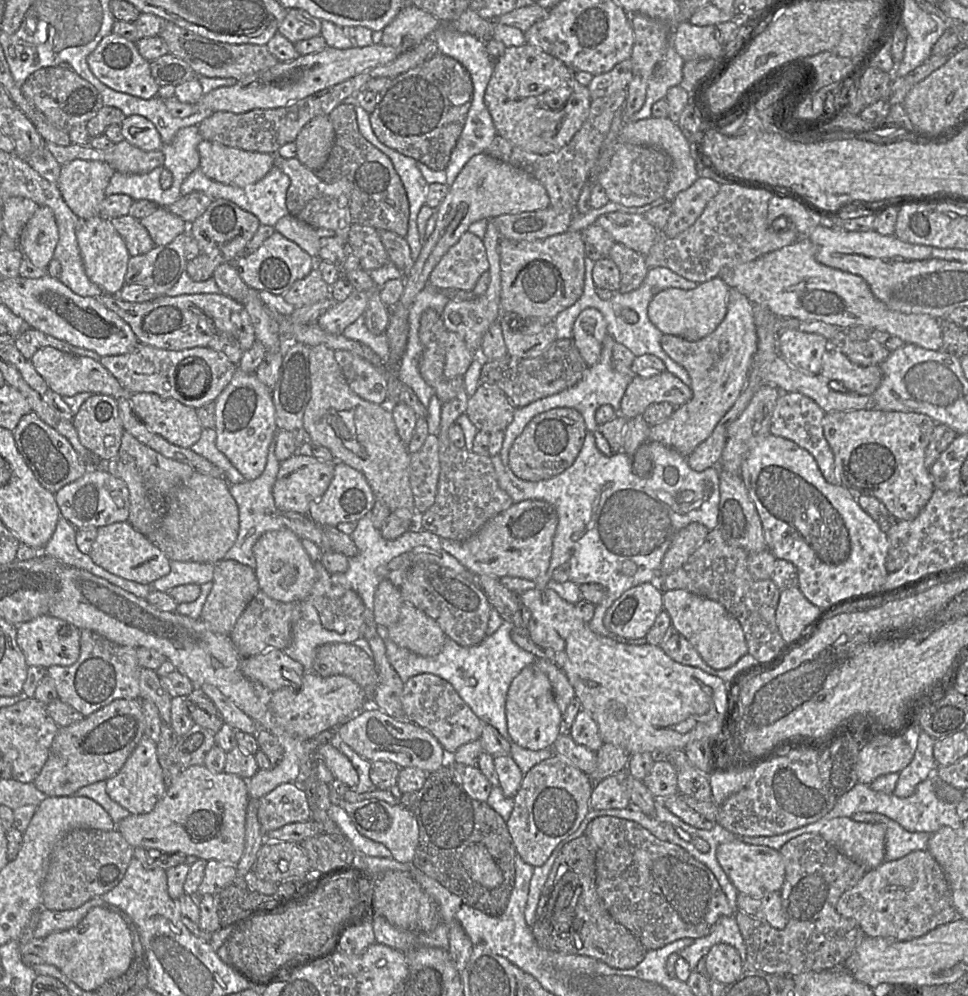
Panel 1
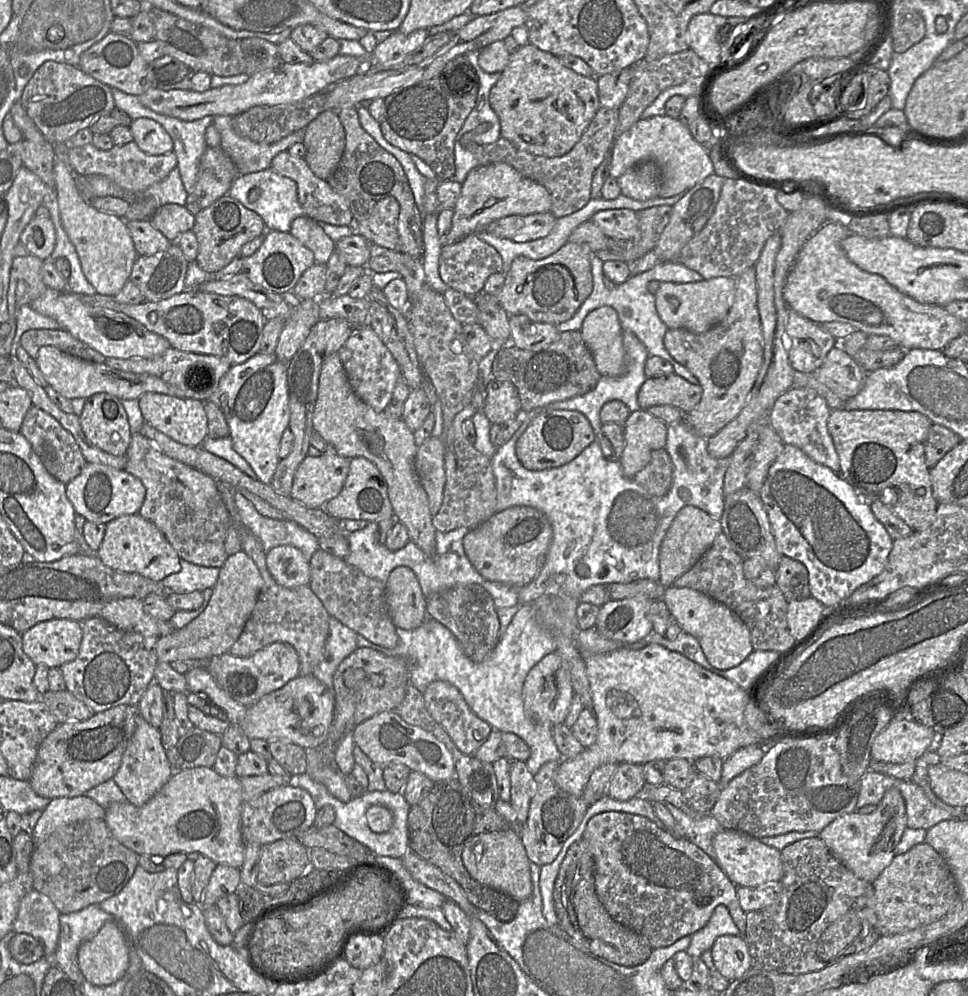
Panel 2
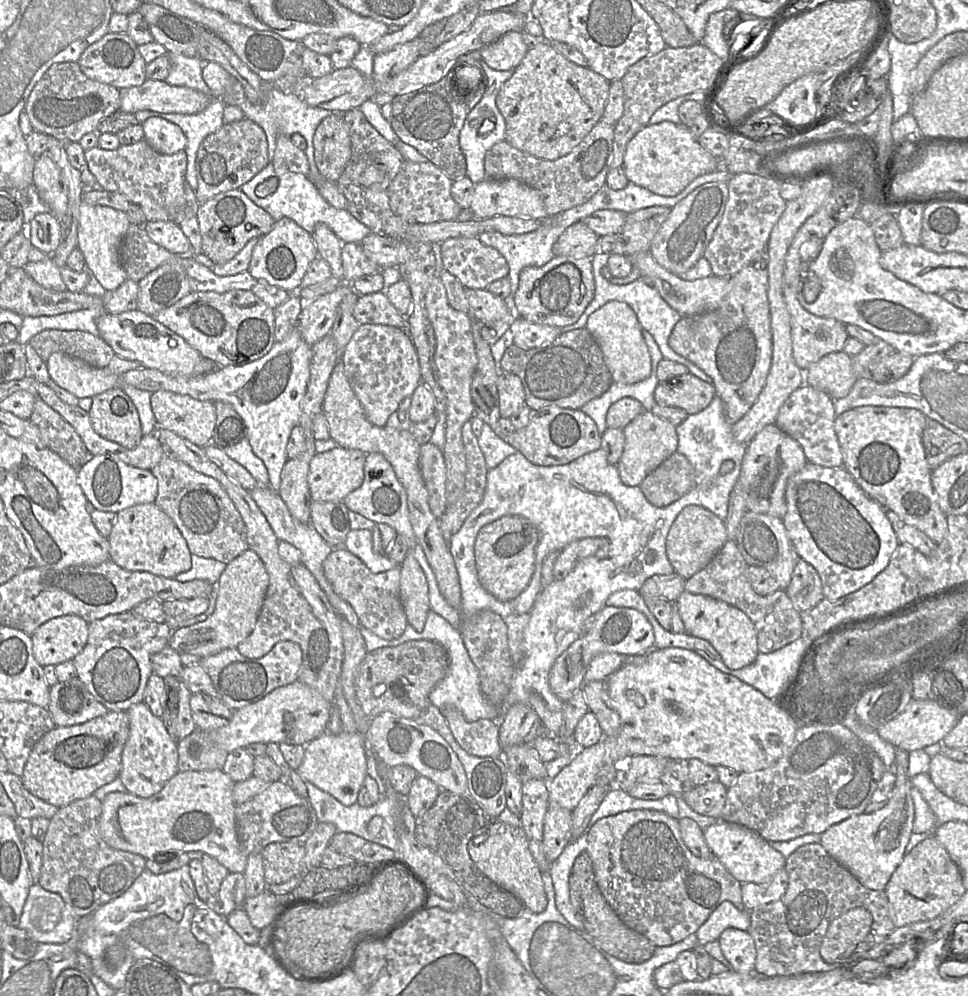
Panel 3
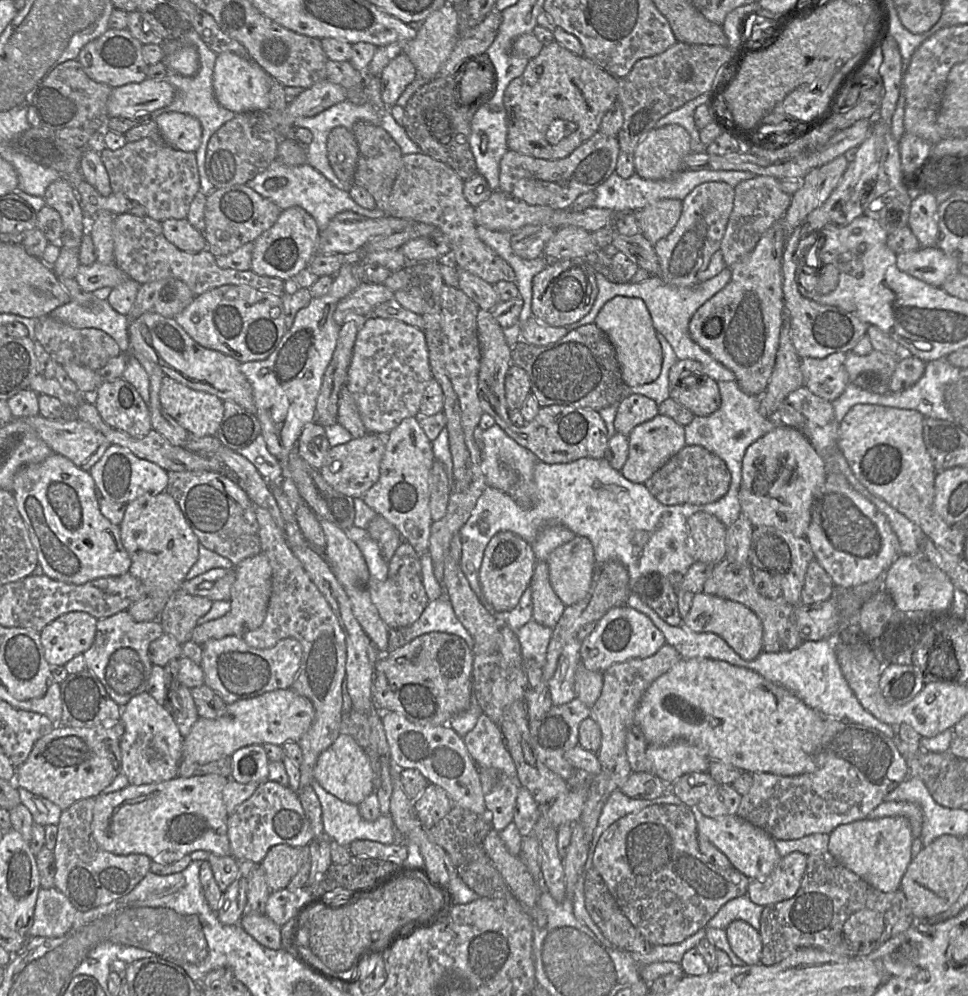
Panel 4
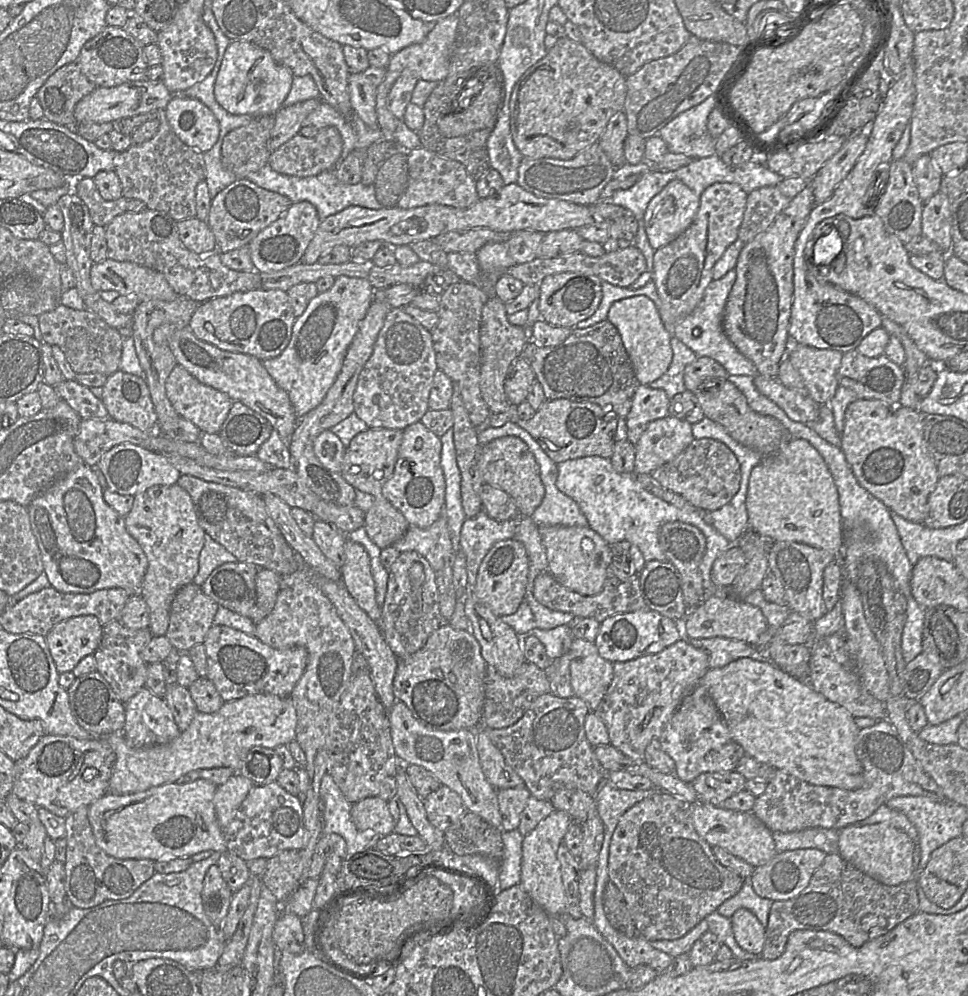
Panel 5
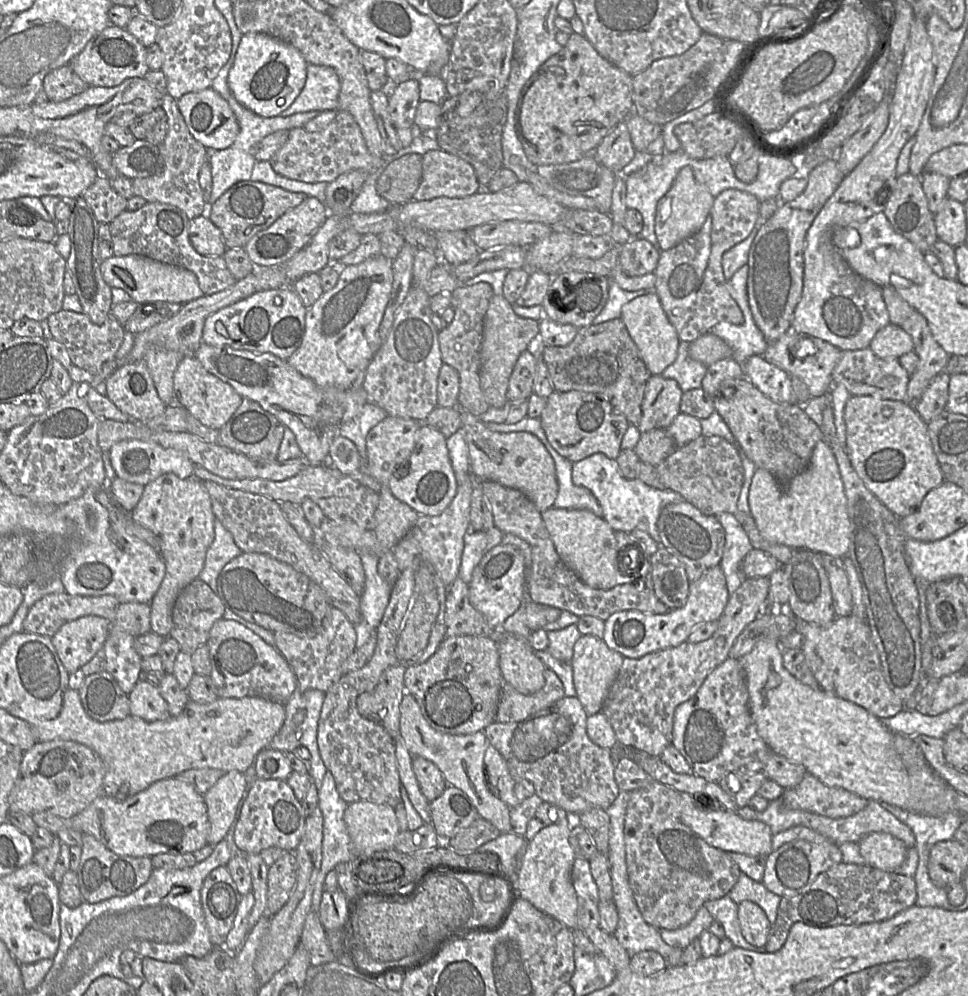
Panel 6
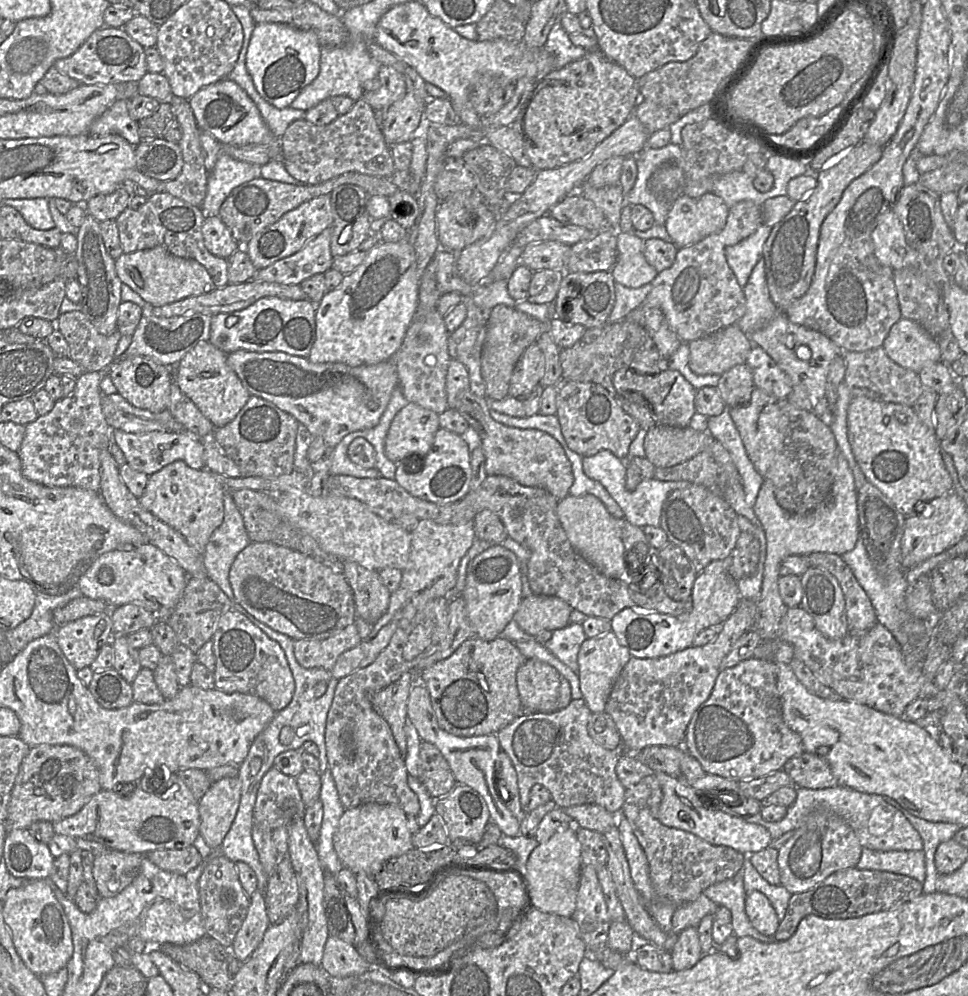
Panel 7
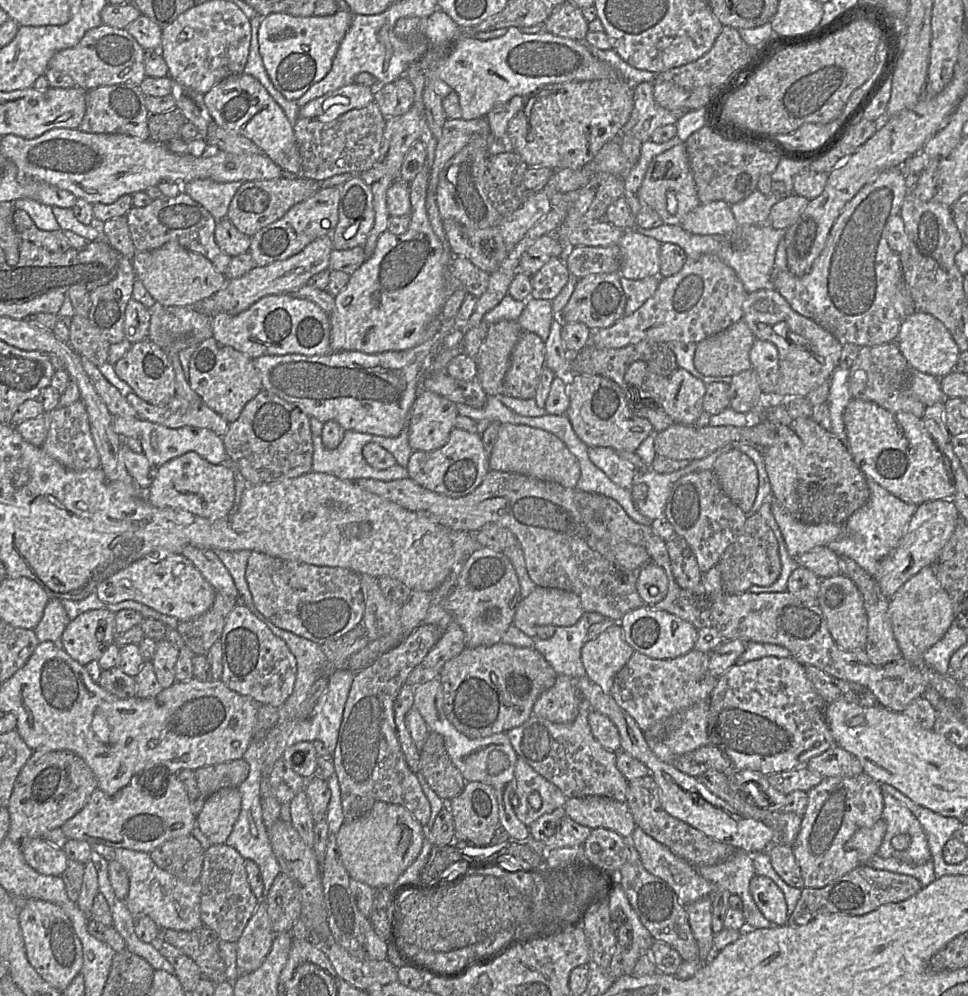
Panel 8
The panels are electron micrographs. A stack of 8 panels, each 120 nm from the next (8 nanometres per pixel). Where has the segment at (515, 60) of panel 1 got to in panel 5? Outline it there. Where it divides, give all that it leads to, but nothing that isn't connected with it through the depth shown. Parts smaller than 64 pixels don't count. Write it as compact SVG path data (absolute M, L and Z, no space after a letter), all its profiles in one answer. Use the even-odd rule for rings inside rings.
M568 37L560 38L555 45L548 50L545 57L529 68L513 87L509 101L510 131L513 142L524 158L554 158L568 160L579 152L599 141L608 121L617 112L623 111L626 97L626 77L612 66L603 63L593 56L580 42L575 42Z

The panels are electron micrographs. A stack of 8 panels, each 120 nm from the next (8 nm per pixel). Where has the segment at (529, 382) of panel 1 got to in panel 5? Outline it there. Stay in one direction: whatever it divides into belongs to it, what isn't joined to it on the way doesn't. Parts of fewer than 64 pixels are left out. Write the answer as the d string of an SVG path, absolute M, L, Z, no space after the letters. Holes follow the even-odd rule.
M606 319L587 328L572 329L568 338L556 346L540 346L529 340L521 352L521 357L529 363L535 379L541 384L546 400L568 399L575 402L591 402L625 419L631 409L639 382L617 328Z

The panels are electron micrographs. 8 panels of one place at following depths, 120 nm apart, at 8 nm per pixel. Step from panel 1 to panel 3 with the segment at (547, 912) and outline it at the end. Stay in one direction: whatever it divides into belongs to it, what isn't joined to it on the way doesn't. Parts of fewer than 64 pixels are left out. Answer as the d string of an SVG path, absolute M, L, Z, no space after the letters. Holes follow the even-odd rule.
M586 851L574 861L569 877L569 900L583 930L609 955L633 964L649 960L656 946L644 935L626 926L610 907L595 880L592 861Z

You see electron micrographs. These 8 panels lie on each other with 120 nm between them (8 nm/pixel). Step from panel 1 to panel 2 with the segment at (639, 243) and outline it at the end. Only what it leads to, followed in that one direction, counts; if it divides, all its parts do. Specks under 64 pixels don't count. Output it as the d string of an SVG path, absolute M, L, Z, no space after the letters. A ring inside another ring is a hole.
M608 209L594 214L591 219L608 238L637 240L639 219L630 209Z

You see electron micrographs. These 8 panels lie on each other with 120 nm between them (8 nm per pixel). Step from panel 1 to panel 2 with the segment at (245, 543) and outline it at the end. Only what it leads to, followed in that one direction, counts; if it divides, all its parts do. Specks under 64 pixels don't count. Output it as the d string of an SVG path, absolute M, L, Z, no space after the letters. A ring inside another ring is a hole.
M238 490L234 493L236 523L258 537L266 552L281 545L299 549L310 562L319 549L319 539L302 526L291 520L276 520L264 517L254 505Z

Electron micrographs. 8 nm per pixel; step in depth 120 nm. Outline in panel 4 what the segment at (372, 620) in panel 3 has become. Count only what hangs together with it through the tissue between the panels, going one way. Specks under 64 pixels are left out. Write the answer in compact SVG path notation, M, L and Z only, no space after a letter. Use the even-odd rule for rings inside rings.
M402 540L389 561L388 578L384 581L369 579L367 590L381 619L390 629L410 626L423 613L429 599L422 584L420 555Z

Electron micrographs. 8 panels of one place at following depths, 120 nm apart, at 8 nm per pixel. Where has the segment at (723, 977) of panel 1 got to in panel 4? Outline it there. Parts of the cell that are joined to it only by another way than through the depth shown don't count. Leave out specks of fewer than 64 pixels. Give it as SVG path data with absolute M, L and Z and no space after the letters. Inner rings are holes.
M734 920L725 929L732 951L745 965L760 962L762 940L758 930L743 920Z

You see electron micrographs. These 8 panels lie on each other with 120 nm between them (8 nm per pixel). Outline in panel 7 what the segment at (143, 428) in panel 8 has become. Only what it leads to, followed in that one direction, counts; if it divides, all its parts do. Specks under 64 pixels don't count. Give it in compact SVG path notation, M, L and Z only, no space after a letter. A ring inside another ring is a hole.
M112 430L115 444L123 452L126 463L136 471L148 476L160 471L166 465L182 460L193 469L205 468L205 439L186 431L149 432L145 434L126 433Z

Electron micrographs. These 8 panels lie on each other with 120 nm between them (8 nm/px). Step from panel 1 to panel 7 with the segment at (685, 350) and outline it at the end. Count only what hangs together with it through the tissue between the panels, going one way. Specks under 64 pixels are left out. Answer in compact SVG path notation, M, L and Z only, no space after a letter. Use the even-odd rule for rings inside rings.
M862 141L849 150L836 165L816 173L815 189L795 202L791 211L771 228L763 245L761 258L764 261L769 296L779 311L783 312L810 287L815 271L820 228L824 219L839 203L847 186L880 160L883 148L884 146Z

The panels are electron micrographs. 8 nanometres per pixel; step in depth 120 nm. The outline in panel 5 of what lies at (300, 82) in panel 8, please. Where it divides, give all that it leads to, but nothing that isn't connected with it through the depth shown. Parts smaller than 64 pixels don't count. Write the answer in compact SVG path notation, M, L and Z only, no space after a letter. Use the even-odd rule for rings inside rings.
M232 41L227 47L215 84L214 95L217 102L234 115L274 115L289 94L294 75L290 68L277 64L269 51L247 41Z

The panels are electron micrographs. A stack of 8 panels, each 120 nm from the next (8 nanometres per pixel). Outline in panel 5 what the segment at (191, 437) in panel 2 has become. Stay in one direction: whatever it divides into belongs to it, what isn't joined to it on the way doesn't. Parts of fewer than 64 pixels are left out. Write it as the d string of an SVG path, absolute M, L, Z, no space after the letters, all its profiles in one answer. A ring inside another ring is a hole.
M180 365L174 367L165 387L166 395L180 417L191 421L203 433L220 432L234 402L227 394L202 384Z

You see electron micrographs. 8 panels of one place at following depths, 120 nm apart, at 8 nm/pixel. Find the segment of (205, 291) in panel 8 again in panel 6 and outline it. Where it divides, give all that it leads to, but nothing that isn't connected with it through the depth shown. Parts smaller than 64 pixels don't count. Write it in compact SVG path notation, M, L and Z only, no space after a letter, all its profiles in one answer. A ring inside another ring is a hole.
M143 255L112 256L102 261L101 273L111 288L124 290L138 304L171 302L183 305L204 295L193 272Z

